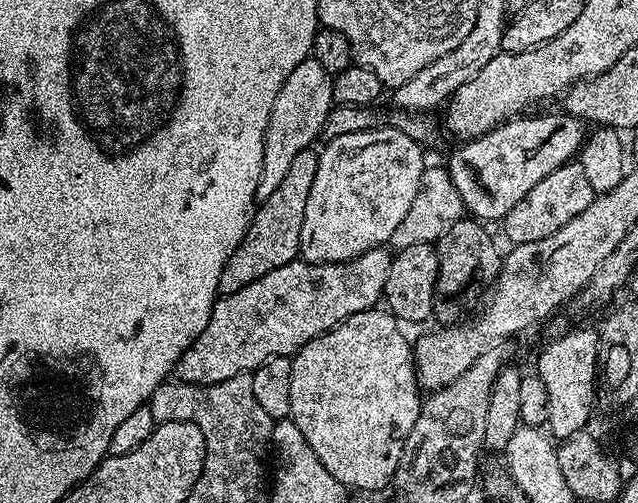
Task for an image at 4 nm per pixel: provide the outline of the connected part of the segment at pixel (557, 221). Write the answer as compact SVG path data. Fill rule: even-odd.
M573 159L558 167L558 171L550 171L550 175L546 175L546 179L538 183L538 187L530 187L526 199L514 203L514 207L504 216L502 228L512 245L538 243L542 239L553 237L562 227L566 227L566 223L574 219L574 215L582 215L582 211L586 211L586 207L590 207L597 196L591 189L579 160Z

